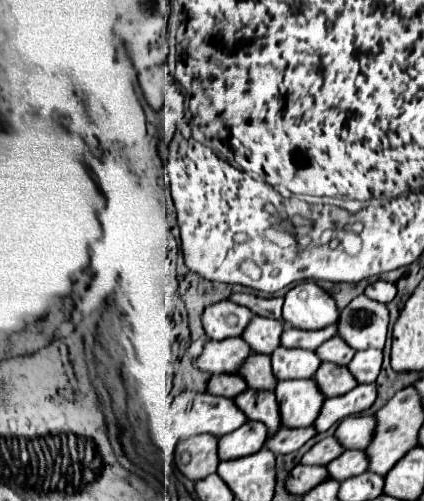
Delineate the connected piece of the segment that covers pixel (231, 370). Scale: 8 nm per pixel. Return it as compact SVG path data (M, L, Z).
M243 338L207 340L193 366L205 374L235 374L249 354L253 352Z

